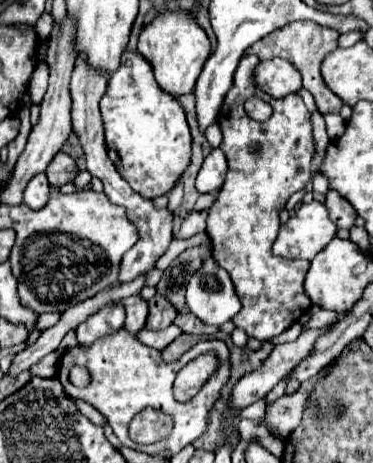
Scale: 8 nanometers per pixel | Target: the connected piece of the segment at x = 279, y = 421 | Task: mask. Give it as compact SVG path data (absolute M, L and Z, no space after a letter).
M318 373L316 377L312 377L308 383L304 383L300 387L298 393L294 395L284 395L280 399L276 399L270 407L268 407L268 413L266 413L266 421L278 429L278 433L282 437L288 437L298 425L300 425L300 417L302 417L302 411L304 411L304 403L306 403L306 397L308 397L308 391L312 391L316 379L320 377L322 373Z

